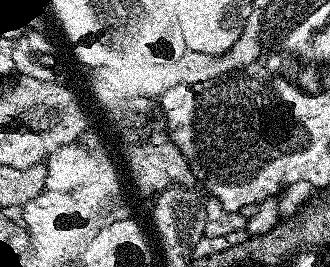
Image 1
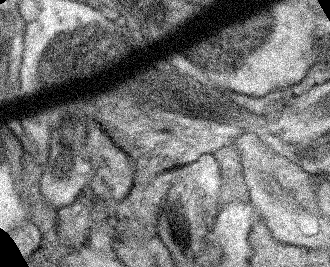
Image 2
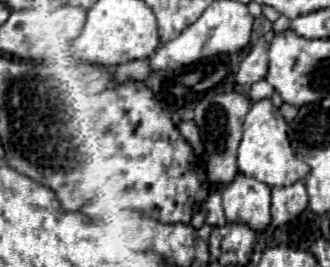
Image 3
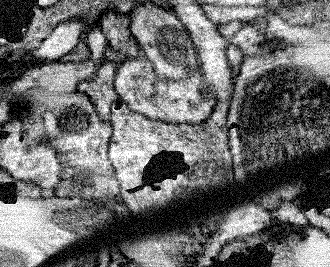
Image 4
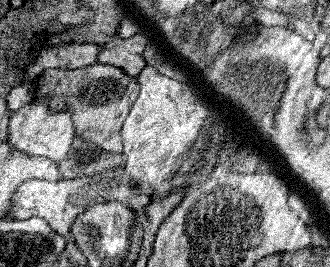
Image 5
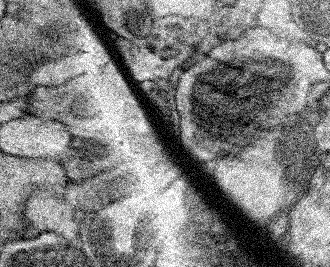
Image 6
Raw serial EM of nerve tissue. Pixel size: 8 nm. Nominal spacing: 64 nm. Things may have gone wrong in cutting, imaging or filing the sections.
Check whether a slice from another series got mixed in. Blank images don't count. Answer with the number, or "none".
3

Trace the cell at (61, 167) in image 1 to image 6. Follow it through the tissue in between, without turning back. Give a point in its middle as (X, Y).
(27, 138)

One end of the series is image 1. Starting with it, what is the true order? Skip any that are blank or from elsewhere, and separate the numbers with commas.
1, 2, 4, 5, 6

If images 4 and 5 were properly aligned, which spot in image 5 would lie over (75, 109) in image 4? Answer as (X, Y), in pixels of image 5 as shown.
(97, 82)

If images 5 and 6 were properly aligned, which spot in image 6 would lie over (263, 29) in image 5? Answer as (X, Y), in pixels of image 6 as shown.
(249, 29)

